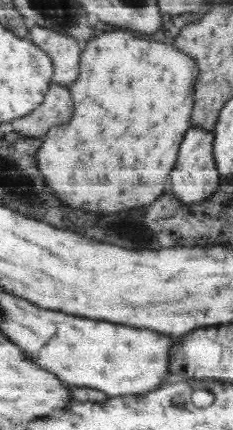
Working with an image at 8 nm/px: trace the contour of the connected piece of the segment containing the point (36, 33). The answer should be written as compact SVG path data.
M32 23L30 34L30 41L45 50L51 57L54 69L52 84L59 84L70 89L77 81L79 58L82 58L79 56L81 45L75 42L77 38L36 26L34 23Z

